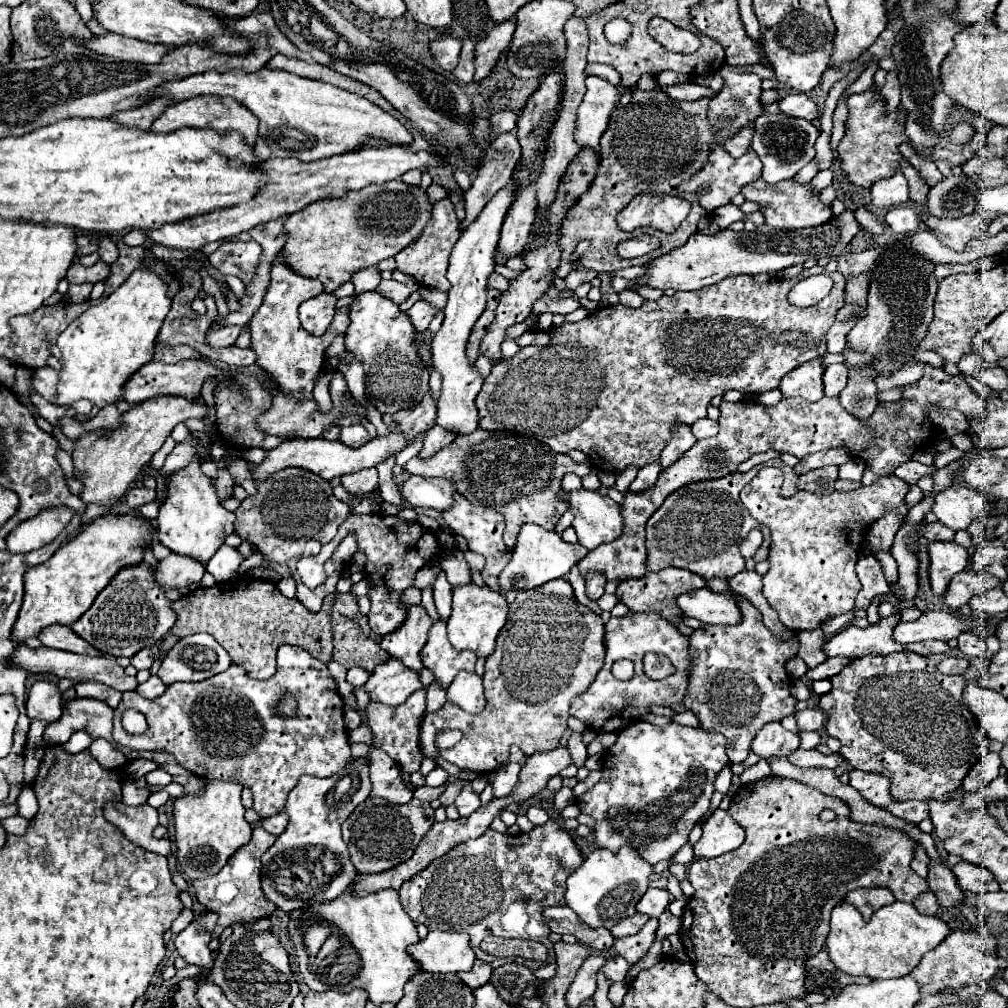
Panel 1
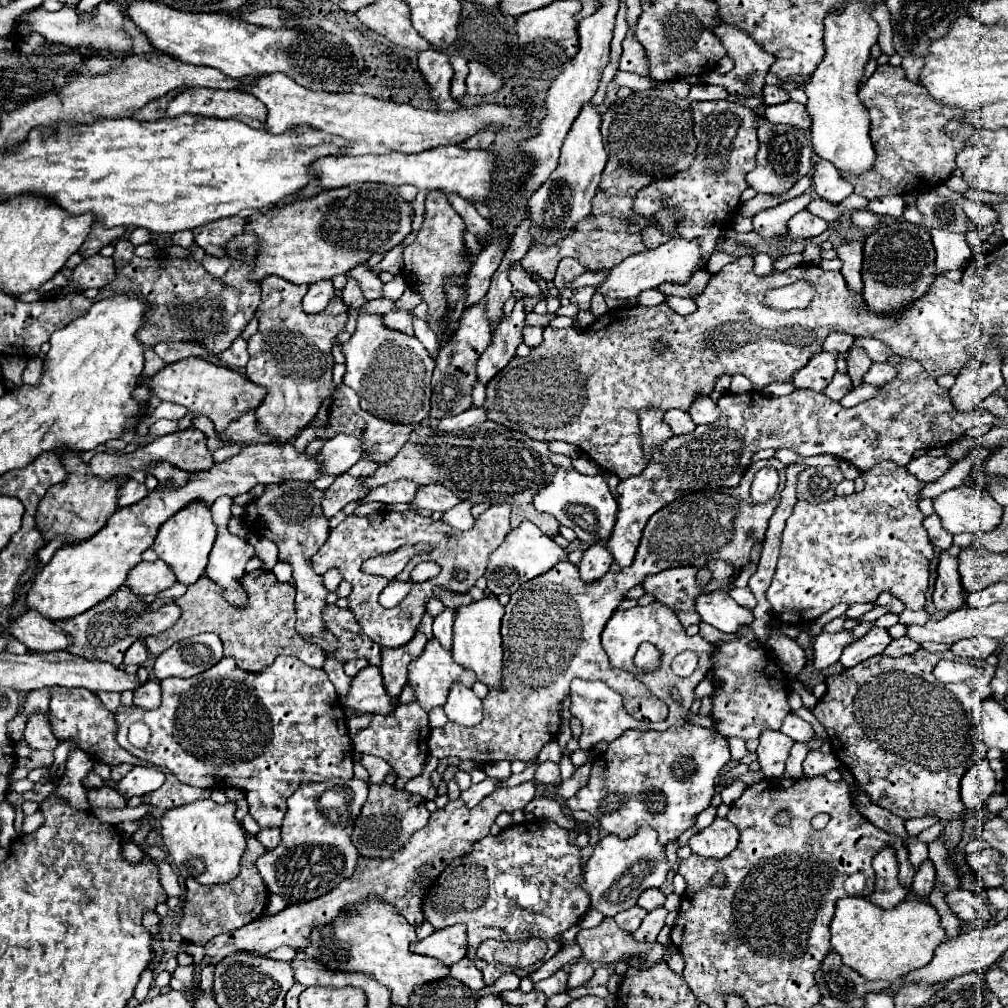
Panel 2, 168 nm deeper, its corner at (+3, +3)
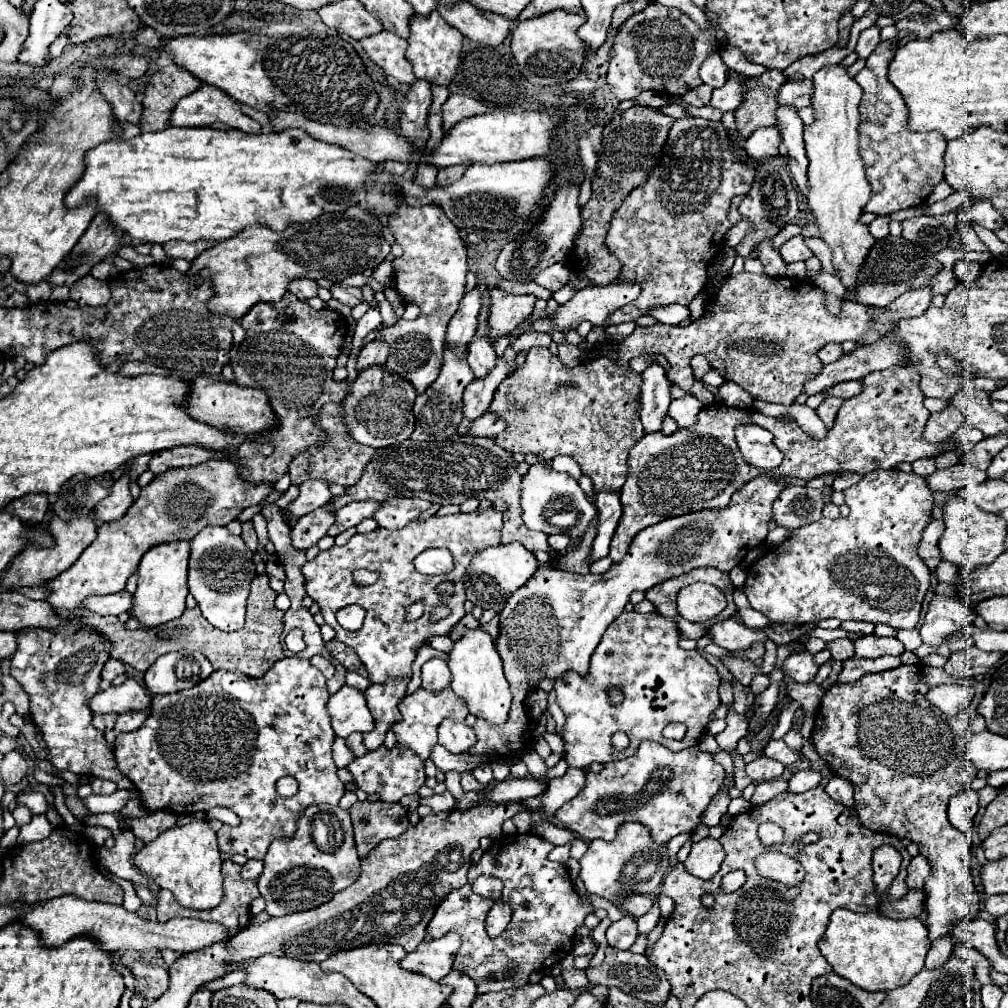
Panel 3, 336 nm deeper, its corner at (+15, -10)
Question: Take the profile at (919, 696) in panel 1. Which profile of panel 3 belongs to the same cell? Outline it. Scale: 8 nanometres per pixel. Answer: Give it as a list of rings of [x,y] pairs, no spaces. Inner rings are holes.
[[[912,664],[878,674],[866,674],[852,684],[836,684],[824,694],[812,730],[812,744],[818,756],[826,760],[832,774],[850,780],[856,788],[854,800],[860,822],[872,832],[888,832],[898,838],[910,838],[920,846],[920,856],[930,862],[932,870],[924,884],[930,940],[946,936],[950,922],[970,920],[980,912],[980,896],[966,868],[968,854],[968,867],[971,863],[972,839],[948,822],[946,806],[952,794],[960,792],[974,780],[976,768],[972,762],[968,762],[968,758],[964,758],[964,750],[968,750],[968,738],[976,732],[982,732],[986,726],[976,708],[972,712],[964,710],[958,716],[948,718],[926,700],[926,690],[948,680],[950,678],[942,668]]]

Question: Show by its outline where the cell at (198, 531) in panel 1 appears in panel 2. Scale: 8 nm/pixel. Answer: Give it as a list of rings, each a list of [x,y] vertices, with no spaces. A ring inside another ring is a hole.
[[[196,501],[186,509],[182,509],[182,513],[170,517],[170,521],[160,527],[152,549],[156,551],[158,559],[172,569],[176,581],[190,587],[202,577],[214,539],[216,539],[216,525],[212,521],[212,513],[208,507],[204,507],[204,503]]]

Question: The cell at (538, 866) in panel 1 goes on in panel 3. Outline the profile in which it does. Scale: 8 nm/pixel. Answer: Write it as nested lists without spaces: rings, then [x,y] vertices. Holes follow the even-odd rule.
[[[536,834],[500,838],[494,842],[492,850],[486,850],[482,858],[470,866],[468,884],[452,890],[436,908],[426,932],[432,938],[440,938],[446,932],[456,932],[460,936],[462,946],[456,954],[454,968],[468,974],[478,984],[478,994],[522,988],[528,982],[530,972],[548,972],[572,950],[574,930],[584,924],[586,914],[592,912],[592,906],[580,904],[580,896],[574,890],[568,868],[548,860],[552,848],[552,842]],[[482,874],[502,880],[502,902],[512,908],[512,920],[508,928],[496,938],[488,936],[484,924],[494,900],[472,892],[472,882]],[[510,966],[514,968],[514,974],[504,976],[504,970]],[[492,974],[496,974],[496,978],[492,978]]]

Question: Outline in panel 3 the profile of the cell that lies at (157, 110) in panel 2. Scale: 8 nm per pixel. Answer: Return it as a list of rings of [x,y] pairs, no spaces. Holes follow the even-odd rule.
[[[168,64],[160,72],[156,72],[148,86],[142,100],[142,118],[140,130],[142,132],[156,132],[168,126],[170,112],[174,110],[176,102],[182,96],[192,94],[200,86],[200,80],[194,78],[188,70],[178,68],[176,64]]]

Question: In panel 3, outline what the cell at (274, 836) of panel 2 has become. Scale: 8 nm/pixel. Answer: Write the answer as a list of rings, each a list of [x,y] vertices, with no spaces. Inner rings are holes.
[[[252,858],[252,860],[248,860],[244,866],[242,866],[242,878],[246,878],[246,880],[256,880],[260,874],[262,874],[262,866],[264,866],[264,862],[262,860],[256,860],[256,858]]]

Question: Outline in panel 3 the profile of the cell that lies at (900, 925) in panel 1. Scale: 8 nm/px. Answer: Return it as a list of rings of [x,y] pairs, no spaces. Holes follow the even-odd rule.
[[[838,908],[830,916],[830,924],[820,940],[820,952],[834,972],[868,992],[892,990],[910,982],[922,968],[930,948],[928,930],[918,918],[890,920],[878,912],[856,914]]]

